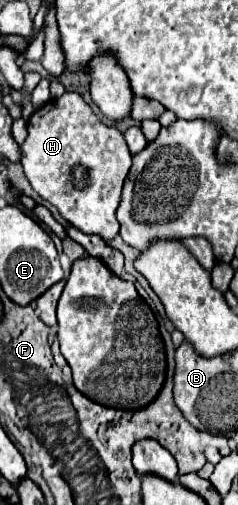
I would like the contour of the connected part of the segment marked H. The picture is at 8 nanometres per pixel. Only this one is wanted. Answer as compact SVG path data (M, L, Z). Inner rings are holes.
M64 92L58 100L52 100L34 112L28 120L28 138L20 146L20 150L20 164L24 166L24 174L30 180L32 188L46 202L58 208L64 220L68 220L80 232L98 234L104 240L112 240L118 234L118 220L114 214L120 202L124 178L132 164L132 154L124 142L122 132L118 132L114 126L102 124L78 92Z

